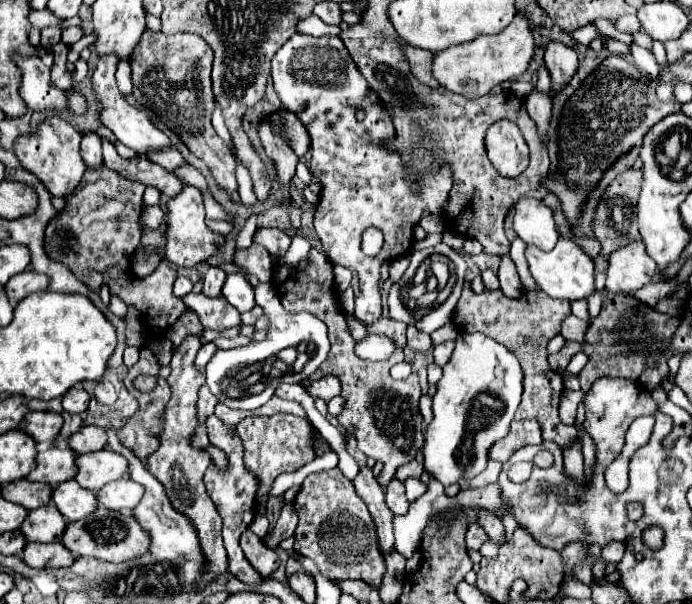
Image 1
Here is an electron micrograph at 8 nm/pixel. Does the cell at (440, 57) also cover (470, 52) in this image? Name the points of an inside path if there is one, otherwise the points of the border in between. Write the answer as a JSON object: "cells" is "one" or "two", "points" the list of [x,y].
{"cells":"one","points":[[455,51]]}

